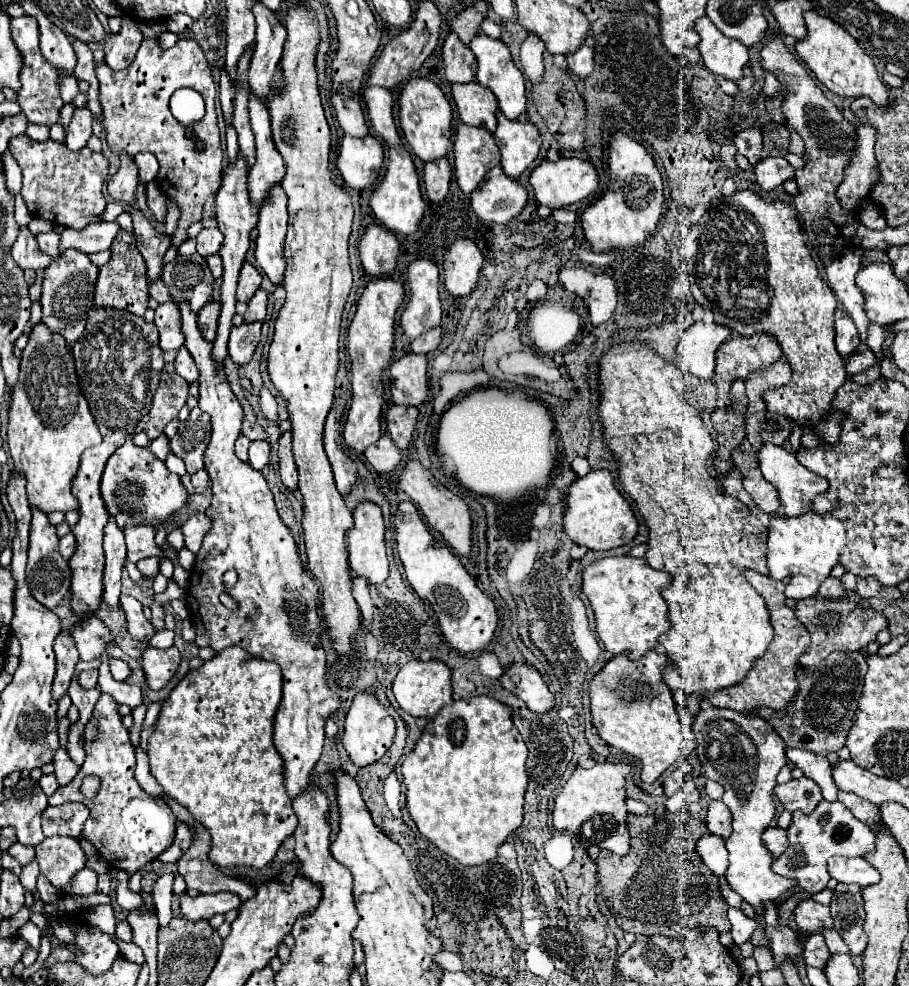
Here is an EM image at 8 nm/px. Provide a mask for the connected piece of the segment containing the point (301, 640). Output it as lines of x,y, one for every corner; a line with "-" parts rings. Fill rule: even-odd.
185,302
179,304
179,310
187,336
185,348
191,352
199,370
199,408
211,416
211,442
205,450
205,470
213,490
213,502
207,510
213,518
213,526
197,552
191,586
185,598
189,618
197,632
195,644
199,648
213,648
215,652
239,646
253,658
279,664
285,678
285,698
281,698
275,714
273,742
283,758
285,786
293,802
305,792
311,770
321,758
325,720
341,708
339,696
329,690
325,678
325,652
319,642
323,618
317,614
319,588
301,566
293,534
281,522
273,492
263,474
235,456
233,444
243,422
241,404
225,380
223,366
215,366
211,358
213,344
201,336
197,316
-
231,568
237,570
239,580
235,586
227,588
221,578
-
221,592
227,592
237,602
235,610
219,602

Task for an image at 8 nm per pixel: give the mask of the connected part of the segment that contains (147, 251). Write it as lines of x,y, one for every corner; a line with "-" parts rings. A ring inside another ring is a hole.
131,209
130,215
137,248
147,264
147,278
149,278
149,282
157,282
161,276
161,270
163,270
163,256
169,248
171,238
167,238
165,234
157,234
153,224
147,222
138,210

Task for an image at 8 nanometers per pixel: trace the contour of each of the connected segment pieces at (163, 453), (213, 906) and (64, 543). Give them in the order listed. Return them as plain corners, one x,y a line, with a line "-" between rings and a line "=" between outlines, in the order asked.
161,434
157,440
153,440
153,442
149,444
149,448
151,448
151,452
153,452
159,460
165,460
165,458
169,456
169,452
171,452
171,448
169,448
169,440
167,440
165,434
=
219,892
219,894
199,894
191,898
189,894
181,896
181,916
199,922
209,920
215,914
227,914
233,908
241,906
241,900
233,892
=
69,532
67,536
61,538
61,554
65,560
69,560
73,556
73,552
75,552
75,536

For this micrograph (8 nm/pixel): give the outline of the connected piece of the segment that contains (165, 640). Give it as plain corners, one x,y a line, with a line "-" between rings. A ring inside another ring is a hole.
163,630
163,632
159,632
159,634
155,634
151,640
149,640
149,644
153,646
153,648
169,648
169,646
173,646
173,632
171,630

